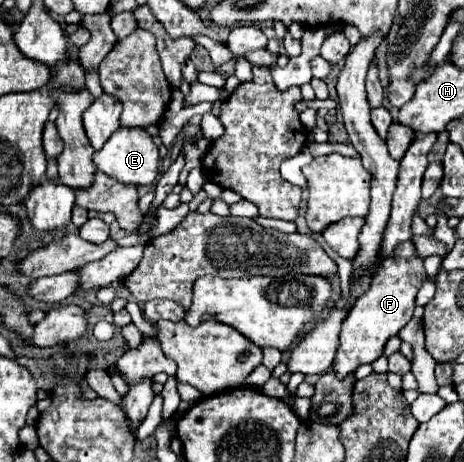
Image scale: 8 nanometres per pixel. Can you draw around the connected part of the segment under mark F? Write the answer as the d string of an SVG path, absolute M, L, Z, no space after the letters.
M406 241L398 245L398 251L392 259L386 259L376 277L372 279L370 289L356 301L356 305L350 309L346 321L342 323L340 333L340 347L336 351L332 369L338 379L348 377L364 363L374 363L390 337L398 335L398 331L412 319L414 311L414 299L422 283L426 281L426 271L422 265L422 259L414 253L412 241Z

